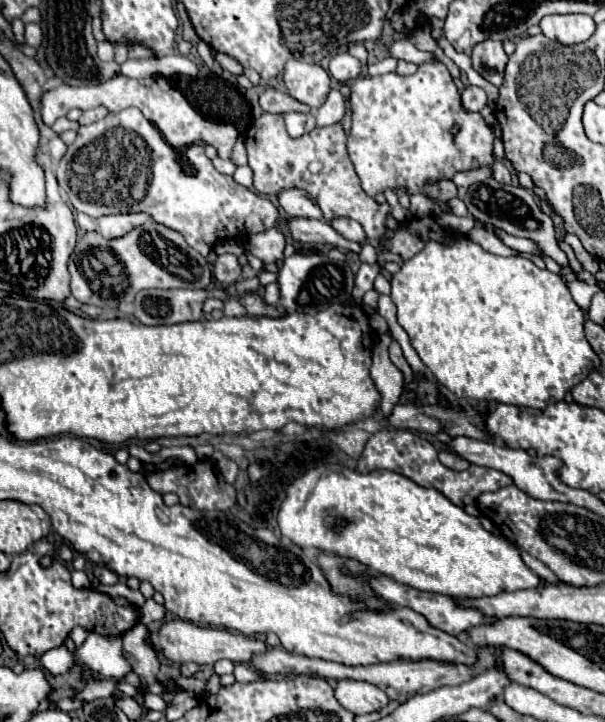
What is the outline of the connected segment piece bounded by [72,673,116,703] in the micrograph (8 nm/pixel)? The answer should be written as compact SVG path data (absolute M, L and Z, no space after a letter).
M84 673L88 685L84 687L82 693L76 693L72 695L72 699L80 699L80 701L92 701L92 699L98 699L98 697L108 697L116 691L116 683L110 681L110 679L102 679L102 681L92 681L92 675L90 673Z

